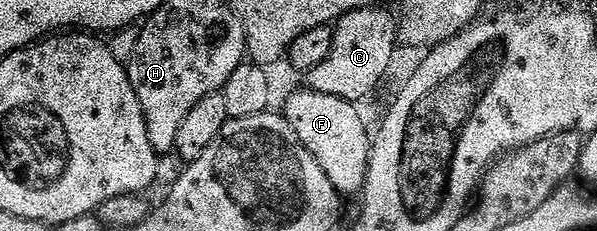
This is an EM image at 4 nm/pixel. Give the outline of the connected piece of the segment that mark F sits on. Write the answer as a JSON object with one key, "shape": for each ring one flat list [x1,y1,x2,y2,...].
{"shape":[[300,88,300,93,291,93,281,108,281,116,293,127,297,139,321,163,321,171,329,175,329,183,340,195,358,194,367,181,367,164,371,158,372,134,367,134,367,125,359,114,358,104,341,99,337,95,315,93]]}

